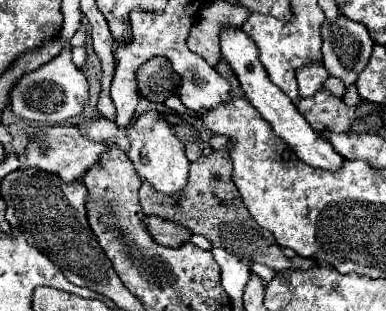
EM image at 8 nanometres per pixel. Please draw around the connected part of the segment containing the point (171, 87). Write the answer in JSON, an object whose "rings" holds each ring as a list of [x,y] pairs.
{"rings":[[[152,57],[138,69],[138,87],[140,95],[150,101],[166,101],[172,95],[178,95],[180,75],[164,57]]]}

